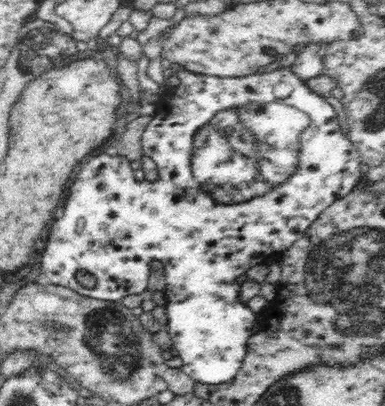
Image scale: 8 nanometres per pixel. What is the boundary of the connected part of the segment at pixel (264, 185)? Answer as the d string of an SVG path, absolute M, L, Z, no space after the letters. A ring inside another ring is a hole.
M291 66L232 79L200 75L182 68L178 78L180 84L168 89L160 97L156 113L141 138L143 155L156 163L158 179L144 179L142 182L136 180L131 161L126 156L105 153L92 156L82 165L80 173L70 185L70 194L64 203L64 215L54 221L50 229L46 246L42 249L41 273L52 284L73 289L85 297L118 302L126 296L142 293L148 281L150 261L162 261L166 269L163 293L166 296L166 316L169 320L166 330L184 362L182 372L196 382L224 384L236 377L242 368L247 340L258 324L255 321L257 314L244 302L240 302L236 293L236 279L250 267L267 264L272 257L279 257L281 252L292 247L324 209L328 209L340 197L346 197L364 177L360 170L359 151L341 132L336 111L326 102L325 97L314 93L306 81L302 81L291 70ZM218 131L226 131L224 135L228 135L228 138L222 138ZM252 143L262 143L260 149L268 149L268 163L260 163L256 157L250 159L248 151ZM262 169L268 171L266 177L260 177ZM78 271L92 273L95 286L88 288L78 283Z

